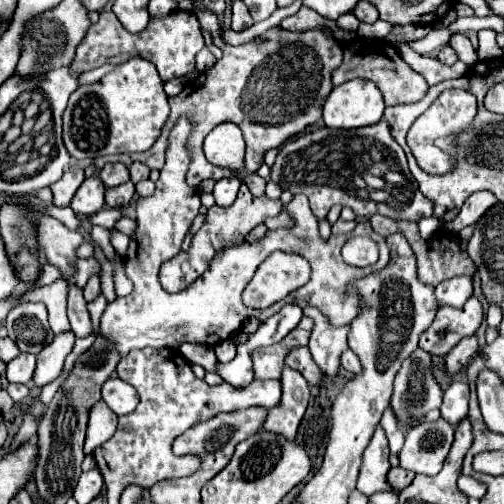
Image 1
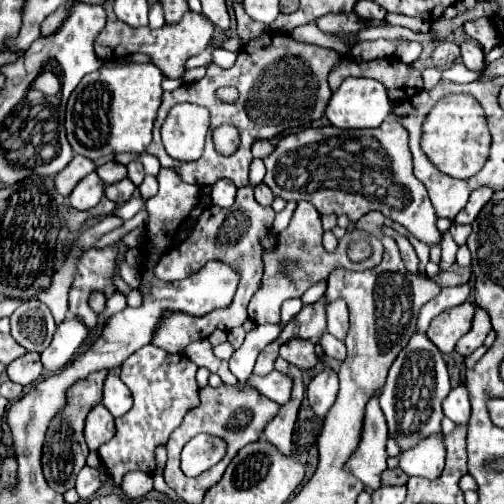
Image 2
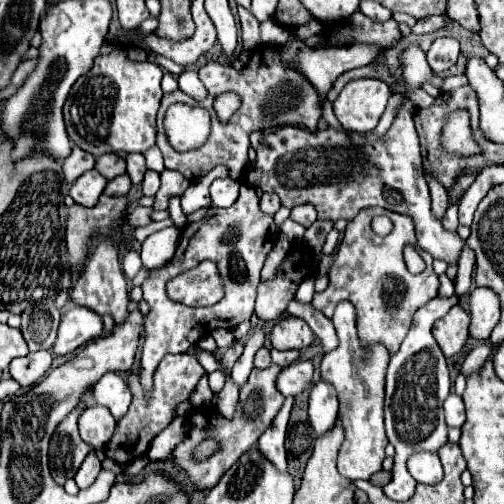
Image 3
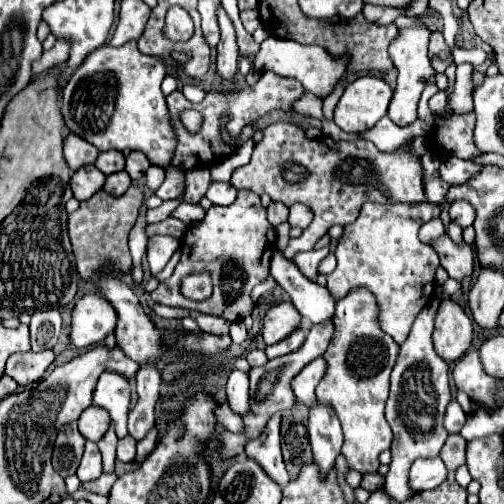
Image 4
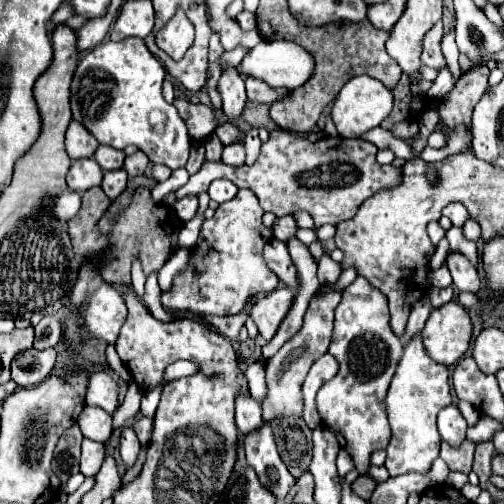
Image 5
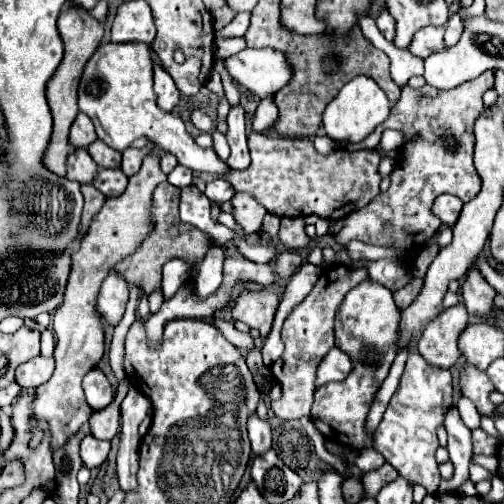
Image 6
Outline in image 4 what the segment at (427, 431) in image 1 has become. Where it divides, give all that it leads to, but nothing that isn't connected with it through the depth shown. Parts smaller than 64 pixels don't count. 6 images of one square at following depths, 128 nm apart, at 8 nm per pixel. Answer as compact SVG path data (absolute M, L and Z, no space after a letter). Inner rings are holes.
M438 456L414 460L412 470L410 470L412 490L416 490L416 492L432 490L432 488L440 486L444 480L446 480L446 466Z

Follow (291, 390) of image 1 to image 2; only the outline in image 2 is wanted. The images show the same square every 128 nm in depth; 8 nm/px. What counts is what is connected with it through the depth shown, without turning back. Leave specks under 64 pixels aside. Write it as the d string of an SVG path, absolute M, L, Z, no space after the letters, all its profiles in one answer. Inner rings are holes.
M284 358L276 360L276 370L290 376L292 382L294 382L294 388L292 388L290 402L284 404L278 410L278 414L268 422L264 438L270 444L274 444L282 454L290 454L294 422L296 422L296 416L298 416L298 410L300 410L300 404L302 404L302 398L304 398L304 380L302 380L302 372L296 366L288 364Z

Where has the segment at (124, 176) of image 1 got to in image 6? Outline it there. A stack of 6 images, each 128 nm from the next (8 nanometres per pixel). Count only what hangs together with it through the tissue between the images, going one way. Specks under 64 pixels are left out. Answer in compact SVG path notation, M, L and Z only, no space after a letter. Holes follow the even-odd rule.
M96 140L94 144L90 144L90 146L88 146L88 152L90 152L90 156L94 158L94 162L96 162L100 168L120 168L122 152L110 148L110 146L104 144L102 140Z

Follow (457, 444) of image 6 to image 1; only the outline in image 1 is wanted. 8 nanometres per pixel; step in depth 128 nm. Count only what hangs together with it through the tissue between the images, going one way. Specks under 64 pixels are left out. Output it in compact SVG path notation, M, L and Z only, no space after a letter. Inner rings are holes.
M454 380L444 392L444 400L440 406L442 416L450 424L458 424L464 416L468 416L468 384Z

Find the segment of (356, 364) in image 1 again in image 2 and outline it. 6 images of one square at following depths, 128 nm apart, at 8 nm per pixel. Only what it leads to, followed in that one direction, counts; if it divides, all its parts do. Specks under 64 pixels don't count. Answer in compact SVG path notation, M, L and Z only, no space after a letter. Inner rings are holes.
M322 334L320 344L322 344L326 356L330 356L330 358L334 358L334 360L340 360L340 362L346 358L346 346L344 346L344 342L336 340L334 336L330 336L330 334Z

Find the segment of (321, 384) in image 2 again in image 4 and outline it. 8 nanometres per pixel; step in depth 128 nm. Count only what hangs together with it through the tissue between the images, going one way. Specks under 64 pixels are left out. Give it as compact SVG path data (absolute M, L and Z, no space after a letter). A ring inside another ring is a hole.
M316 402L310 408L308 416L308 438L314 452L314 462L320 466L322 474L326 474L342 448L342 428L336 412L328 408L328 404Z

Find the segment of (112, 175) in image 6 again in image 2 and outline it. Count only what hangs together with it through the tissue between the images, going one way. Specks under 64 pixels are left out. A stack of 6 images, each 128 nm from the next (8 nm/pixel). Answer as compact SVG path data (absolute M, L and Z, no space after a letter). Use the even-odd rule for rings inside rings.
M124 178L124 180L116 182L116 184L106 186L104 196L106 196L108 200L116 202L116 204L124 204L124 202L128 202L128 200L132 198L132 192L134 192L134 190L136 190L136 186L134 186L128 178Z

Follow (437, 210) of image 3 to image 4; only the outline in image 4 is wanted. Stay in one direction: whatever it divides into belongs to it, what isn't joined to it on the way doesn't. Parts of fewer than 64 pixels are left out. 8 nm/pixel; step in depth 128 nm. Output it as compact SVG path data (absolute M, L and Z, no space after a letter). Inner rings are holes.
M432 218L430 222L426 222L422 228L420 228L420 238L422 240L434 240L438 236L444 234L444 224L440 218Z

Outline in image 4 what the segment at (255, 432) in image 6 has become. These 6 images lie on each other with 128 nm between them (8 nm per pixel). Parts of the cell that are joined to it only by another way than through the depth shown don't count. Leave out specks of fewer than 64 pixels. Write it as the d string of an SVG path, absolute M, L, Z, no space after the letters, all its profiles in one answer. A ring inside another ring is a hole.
M234 370L228 378L226 384L226 392L228 392L228 402L232 406L232 410L236 410L238 414L244 414L248 410L248 374Z

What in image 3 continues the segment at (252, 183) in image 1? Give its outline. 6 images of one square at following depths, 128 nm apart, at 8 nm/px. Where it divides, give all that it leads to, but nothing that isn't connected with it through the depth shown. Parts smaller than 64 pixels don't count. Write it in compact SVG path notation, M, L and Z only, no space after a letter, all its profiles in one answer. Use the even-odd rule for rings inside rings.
M264 192L260 196L260 208L266 214L276 214L276 210L280 208L280 198L274 192Z

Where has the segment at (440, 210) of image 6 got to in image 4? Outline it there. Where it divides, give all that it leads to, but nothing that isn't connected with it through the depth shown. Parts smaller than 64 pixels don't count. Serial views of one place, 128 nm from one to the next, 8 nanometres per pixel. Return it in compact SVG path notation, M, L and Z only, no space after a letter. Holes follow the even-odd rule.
M456 200L450 206L450 218L456 220L462 228L466 228L466 226L472 226L472 222L476 218L476 212L474 212L472 204L468 204L466 200Z

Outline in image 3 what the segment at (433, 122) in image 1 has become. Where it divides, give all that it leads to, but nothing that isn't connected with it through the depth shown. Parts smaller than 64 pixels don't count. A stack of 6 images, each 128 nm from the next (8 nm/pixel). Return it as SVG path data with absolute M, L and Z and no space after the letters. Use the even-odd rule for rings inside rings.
M454 110L444 118L442 148L444 152L456 156L474 156L482 152L476 140L472 138L468 110Z

